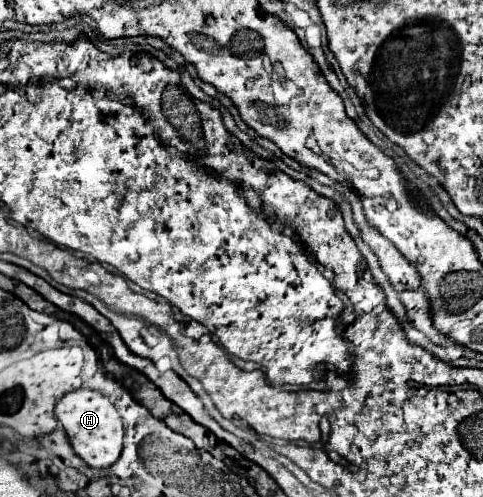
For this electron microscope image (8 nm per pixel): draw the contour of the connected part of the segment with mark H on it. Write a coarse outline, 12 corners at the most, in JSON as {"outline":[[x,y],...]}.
{"outline":[[86,388],[56,404],[74,452],[108,468],[122,450],[120,414]]}

